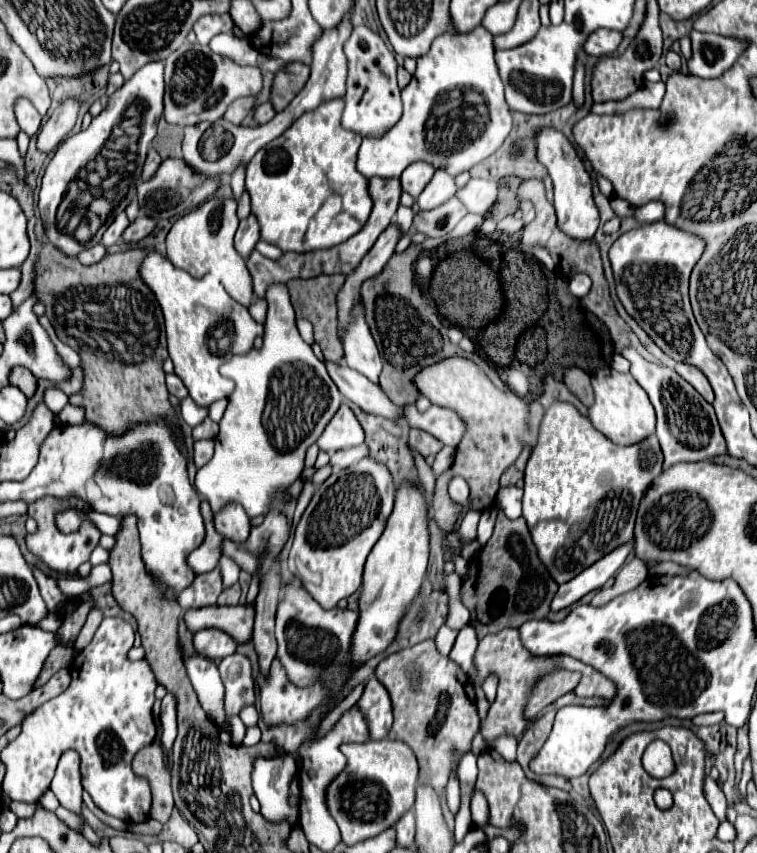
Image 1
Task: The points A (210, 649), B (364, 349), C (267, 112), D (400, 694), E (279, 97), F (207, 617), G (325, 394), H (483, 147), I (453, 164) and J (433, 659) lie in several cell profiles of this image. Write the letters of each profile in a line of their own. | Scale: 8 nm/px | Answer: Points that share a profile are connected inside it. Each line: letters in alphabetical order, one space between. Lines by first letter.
A
B
C
D J
E
F
G
H I

